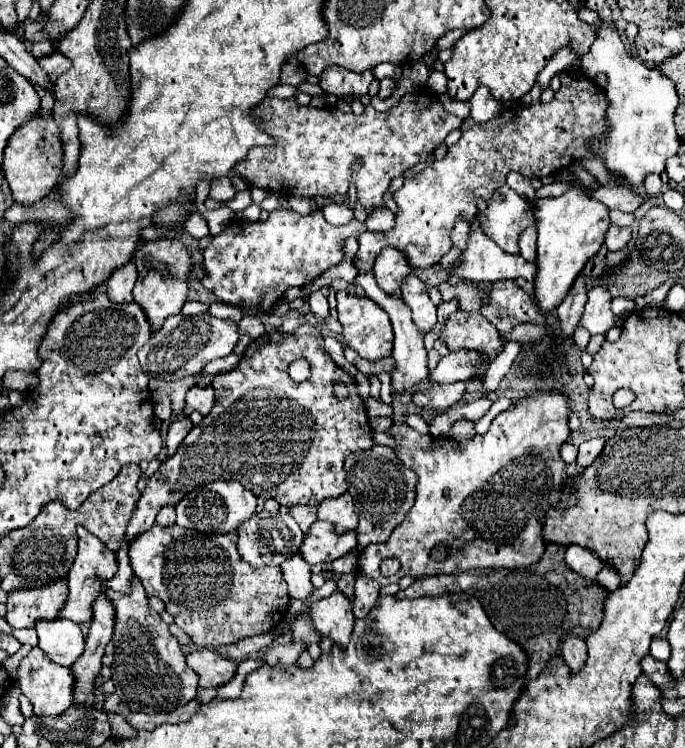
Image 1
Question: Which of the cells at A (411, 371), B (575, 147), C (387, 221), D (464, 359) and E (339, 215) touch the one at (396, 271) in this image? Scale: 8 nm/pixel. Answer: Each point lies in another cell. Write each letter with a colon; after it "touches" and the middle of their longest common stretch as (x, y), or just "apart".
A: touches (378, 284)
B: touches (397, 250)
C: apart
D: apart
E: apart

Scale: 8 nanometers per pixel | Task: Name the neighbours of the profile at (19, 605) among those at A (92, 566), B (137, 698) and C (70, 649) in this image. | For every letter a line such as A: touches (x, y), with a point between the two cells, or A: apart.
A: touches (65, 599)
B: apart
C: touches (45, 620)

